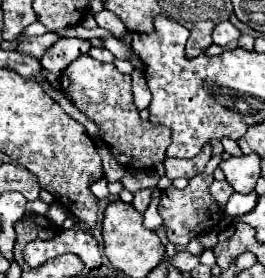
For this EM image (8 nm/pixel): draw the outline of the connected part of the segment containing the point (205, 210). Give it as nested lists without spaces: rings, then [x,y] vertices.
[[[218,139],[212,141],[212,159],[208,161],[208,165],[204,167],[202,173],[198,173],[196,177],[190,179],[190,185],[182,191],[174,189],[174,187],[168,187],[166,191],[162,191],[162,199],[158,203],[158,213],[160,217],[164,219],[164,225],[166,225],[166,235],[168,235],[168,241],[172,241],[174,245],[178,247],[184,247],[192,237],[200,235],[206,227],[214,225],[218,219],[220,219],[220,213],[218,213],[218,207],[216,203],[212,201],[210,193],[208,193],[208,185],[214,181],[212,179],[212,171],[220,165],[220,155],[224,153],[222,149],[222,143]]]

